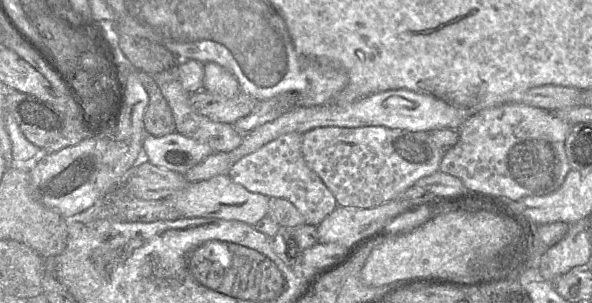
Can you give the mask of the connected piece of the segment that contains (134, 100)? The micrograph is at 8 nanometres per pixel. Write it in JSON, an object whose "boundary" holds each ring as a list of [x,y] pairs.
{"boundary":[[[132,67],[131,75],[124,85],[124,104],[112,131],[101,136],[86,135],[78,144],[49,153],[42,157],[31,172],[34,197],[44,206],[55,210],[66,219],[72,219],[94,205],[107,192],[115,189],[128,170],[142,159],[142,142],[146,136],[144,114],[149,103],[147,90],[139,79],[139,70]]]}

